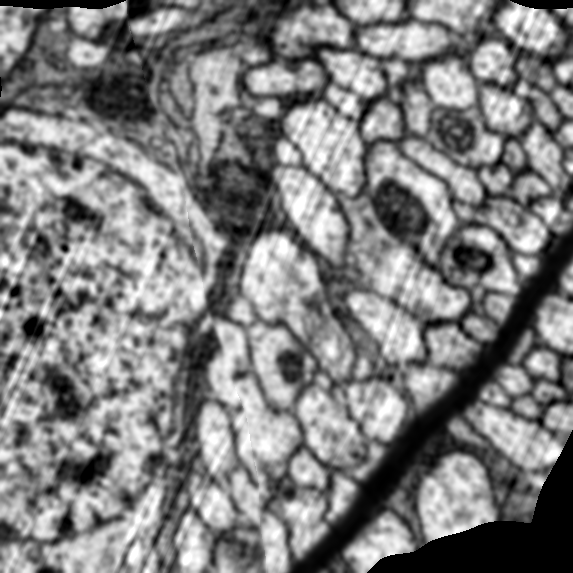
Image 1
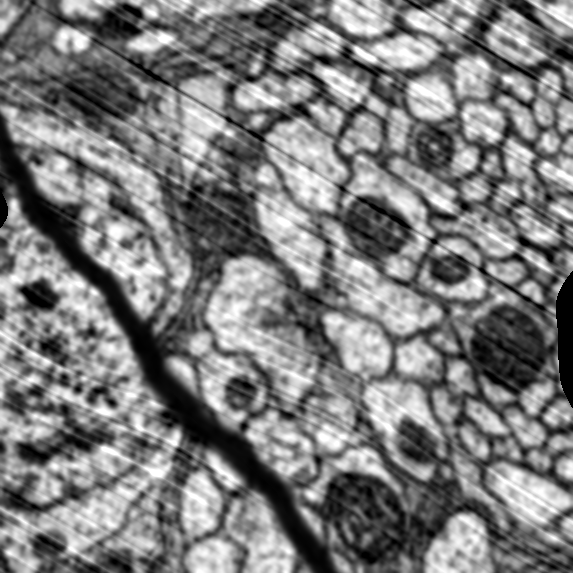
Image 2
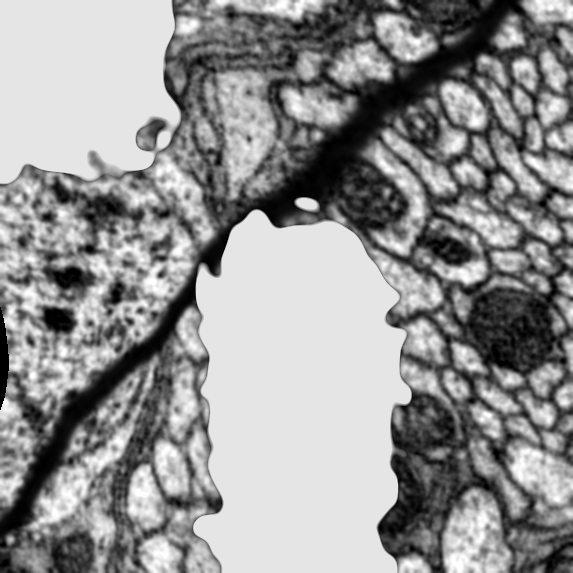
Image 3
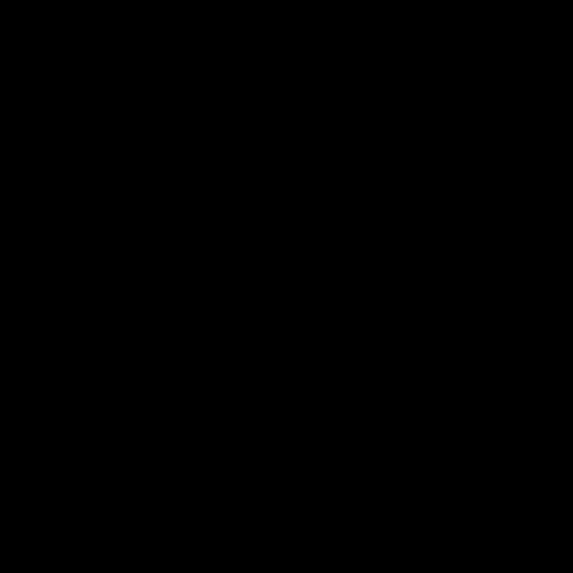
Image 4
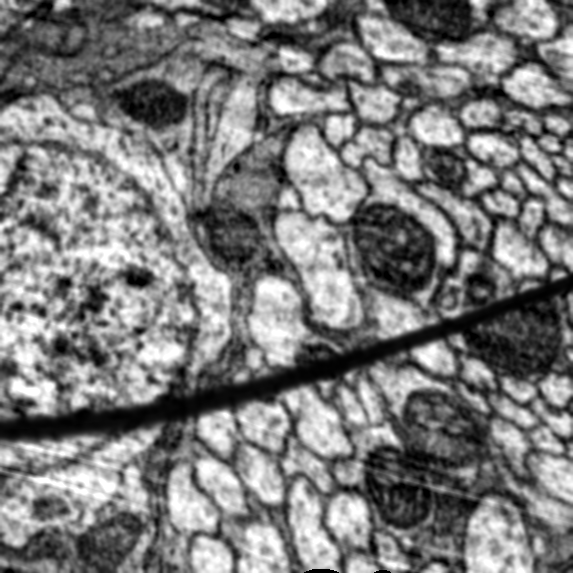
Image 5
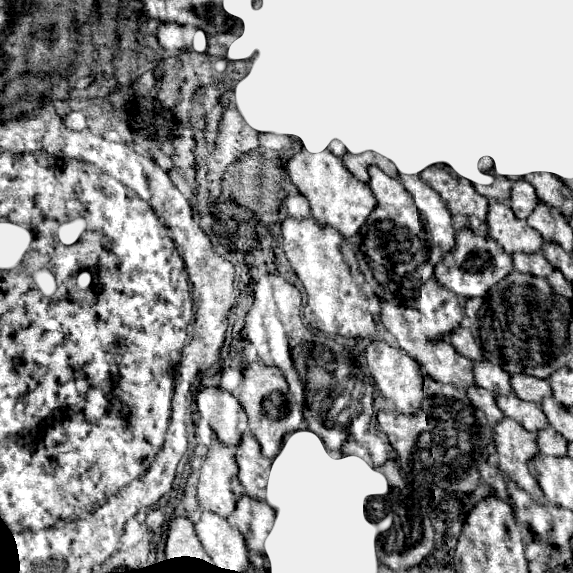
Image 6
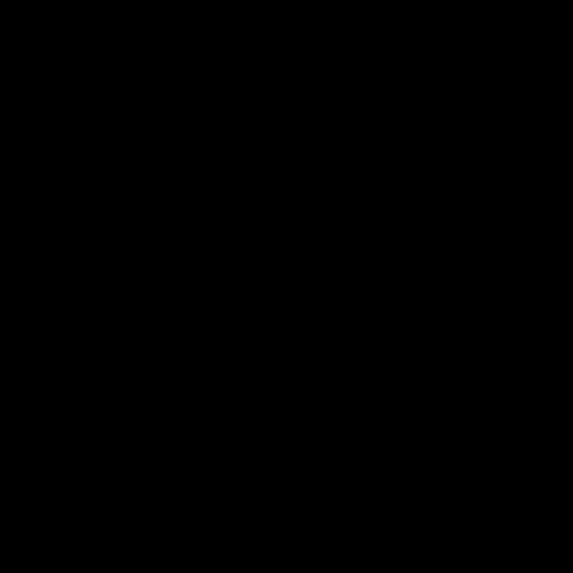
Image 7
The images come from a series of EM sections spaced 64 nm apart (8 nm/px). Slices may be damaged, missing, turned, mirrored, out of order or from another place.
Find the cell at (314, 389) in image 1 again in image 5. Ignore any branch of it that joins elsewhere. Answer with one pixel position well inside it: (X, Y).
(319, 426)

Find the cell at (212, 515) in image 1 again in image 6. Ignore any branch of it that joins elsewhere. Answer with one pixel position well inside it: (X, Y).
(222, 542)

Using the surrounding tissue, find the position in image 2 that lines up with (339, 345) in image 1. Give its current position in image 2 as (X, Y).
(298, 356)

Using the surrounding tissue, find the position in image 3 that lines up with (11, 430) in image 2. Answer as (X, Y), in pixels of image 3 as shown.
(26, 439)

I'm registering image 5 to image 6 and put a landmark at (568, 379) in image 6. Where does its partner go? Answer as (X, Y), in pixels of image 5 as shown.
(562, 386)

